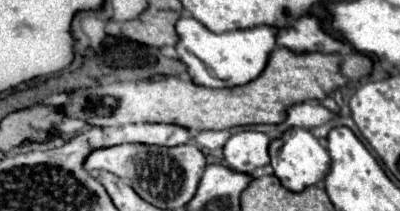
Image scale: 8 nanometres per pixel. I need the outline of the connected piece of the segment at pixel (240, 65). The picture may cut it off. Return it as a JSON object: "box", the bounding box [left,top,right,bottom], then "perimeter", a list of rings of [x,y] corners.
{"box":[176,16,276,88],"perimeter":[[[182,16],[176,24],[176,32],[180,36],[176,50],[180,60],[188,66],[192,80],[200,86],[208,88],[234,88],[252,82],[262,74],[262,66],[266,66],[266,58],[270,58],[270,50],[276,44],[276,28],[270,26],[256,26],[248,30],[232,30],[216,34],[202,26],[192,16]]]}

